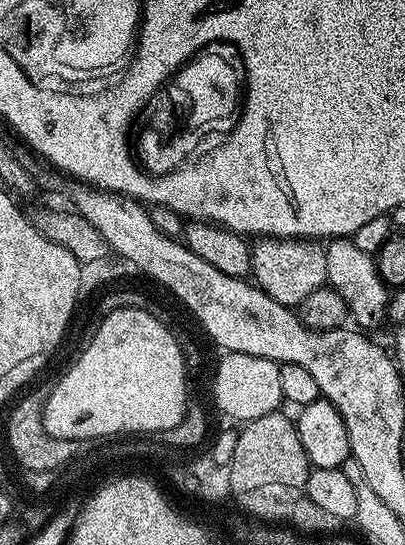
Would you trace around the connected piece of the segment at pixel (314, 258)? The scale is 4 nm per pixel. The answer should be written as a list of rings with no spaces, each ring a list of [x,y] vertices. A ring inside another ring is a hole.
[[[263,238],[251,250],[251,276],[269,298],[281,302],[287,308],[295,308],[313,290],[327,284],[325,270],[326,247],[313,240],[281,240],[278,238]]]

